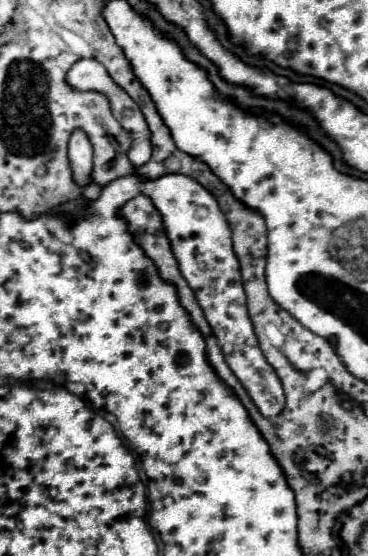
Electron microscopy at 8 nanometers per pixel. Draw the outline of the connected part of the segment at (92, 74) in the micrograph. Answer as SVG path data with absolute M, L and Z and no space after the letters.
M80 59L68 71L68 83L78 91L98 89L98 85L108 85L108 81L112 79L106 75L106 67L96 59Z

